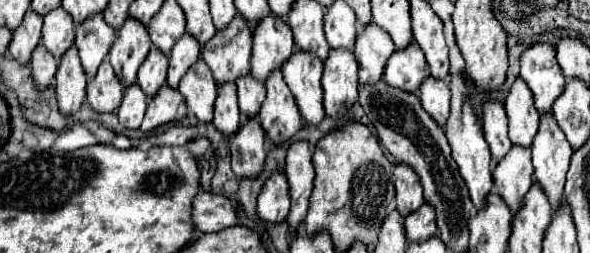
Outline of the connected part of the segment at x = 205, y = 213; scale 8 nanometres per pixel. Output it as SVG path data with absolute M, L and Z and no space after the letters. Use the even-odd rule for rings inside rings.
M200 192L194 198L192 220L198 228L198 232L216 234L224 228L236 226L238 214L236 214L236 206L230 198L220 196L220 194L212 194L212 192Z

